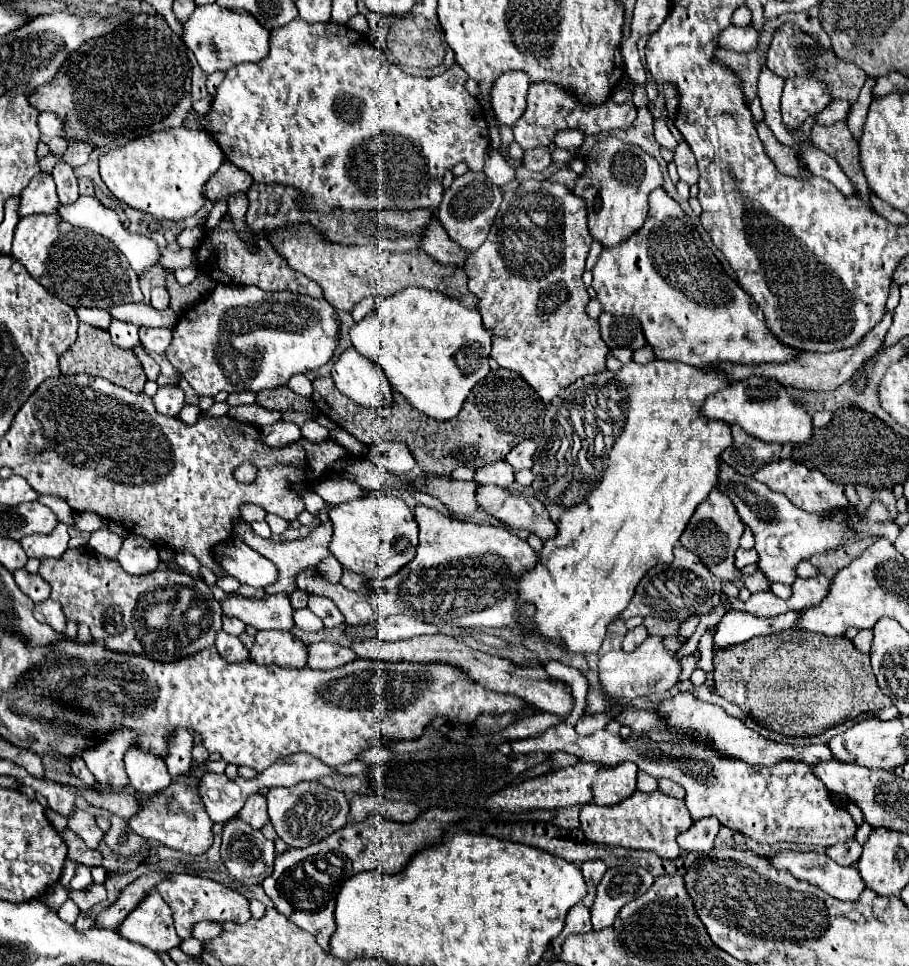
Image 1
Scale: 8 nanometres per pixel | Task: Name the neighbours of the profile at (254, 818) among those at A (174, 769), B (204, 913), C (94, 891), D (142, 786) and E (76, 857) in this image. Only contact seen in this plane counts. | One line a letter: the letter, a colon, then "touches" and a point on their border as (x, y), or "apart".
A: apart
B: apart
C: apart
D: apart
E: apart

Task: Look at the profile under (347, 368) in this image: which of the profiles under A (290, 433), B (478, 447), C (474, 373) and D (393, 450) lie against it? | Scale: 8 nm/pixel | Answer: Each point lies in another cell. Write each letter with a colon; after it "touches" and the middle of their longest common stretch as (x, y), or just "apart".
A: apart
B: touches (359, 403)
C: touches (376, 363)
D: apart

